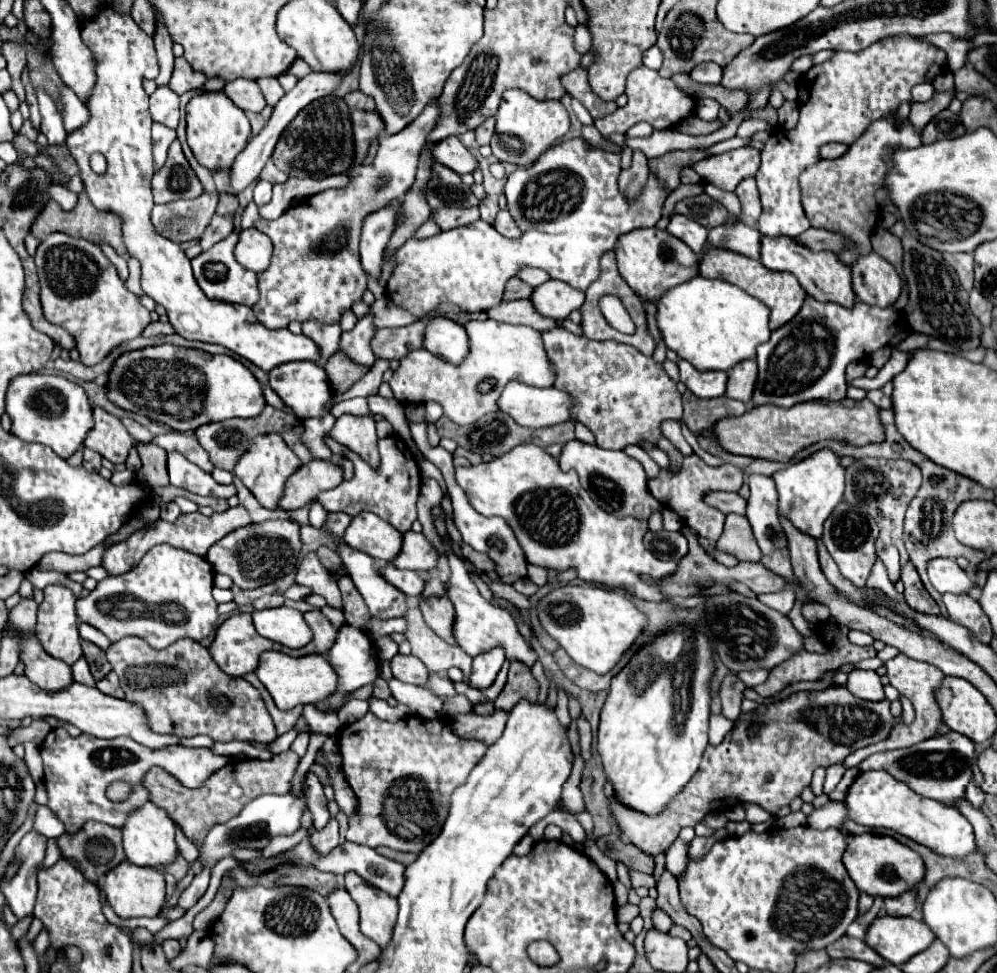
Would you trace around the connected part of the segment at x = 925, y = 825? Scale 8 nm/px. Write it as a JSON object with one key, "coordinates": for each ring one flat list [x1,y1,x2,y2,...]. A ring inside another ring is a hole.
{"coordinates":[[862,771,850,785,846,795,846,807,850,797,850,819,866,827,886,827,916,843,926,845,934,853,952,859,964,859,978,851,974,829,968,819,954,807,946,807,940,801,918,797,904,781,890,777,886,771]]}

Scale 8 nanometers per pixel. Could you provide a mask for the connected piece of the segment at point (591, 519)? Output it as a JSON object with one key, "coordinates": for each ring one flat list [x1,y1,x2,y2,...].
{"coordinates":[[518,445,512,451,494,457,490,463,480,463,472,467,458,467,456,481,466,491,472,507,486,517,502,517,512,527,526,559,534,565,552,571,566,571,570,567,578,569,578,577,584,581,604,583,608,587,624,587,630,595,640,597,644,601,664,601,660,589,656,585,644,583,638,575,650,575,652,579,664,579,676,569,676,561,660,561,656,559,644,545,642,537,648,531,646,521,638,521,634,517,614,517,604,509,598,509,586,489,582,489,576,473,564,473,554,457,550,457,538,445]]}

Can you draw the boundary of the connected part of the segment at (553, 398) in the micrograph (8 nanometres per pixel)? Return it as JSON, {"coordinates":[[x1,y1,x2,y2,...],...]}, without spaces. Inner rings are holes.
{"coordinates":[[520,381,506,383,498,409,510,415,518,425,538,429,556,425,572,419,570,415,570,397,558,391,556,387,534,387]]}

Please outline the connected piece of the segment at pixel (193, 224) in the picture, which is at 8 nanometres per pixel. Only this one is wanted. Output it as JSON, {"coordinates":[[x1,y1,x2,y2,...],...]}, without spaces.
{"coordinates":[[219,191,202,193,198,199,156,205,152,209,154,227,158,227,164,237,170,237,176,243,198,239,216,211,219,194]]}

